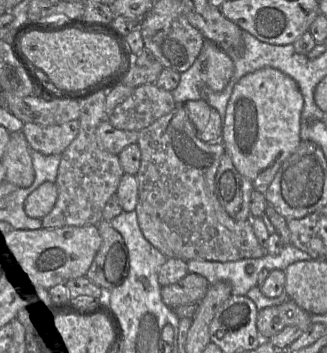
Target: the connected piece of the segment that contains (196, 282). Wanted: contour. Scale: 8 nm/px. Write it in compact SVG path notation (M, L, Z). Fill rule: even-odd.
M188 273L179 282L161 288L163 302L170 308L196 304L198 305L206 295L210 283L195 273Z

